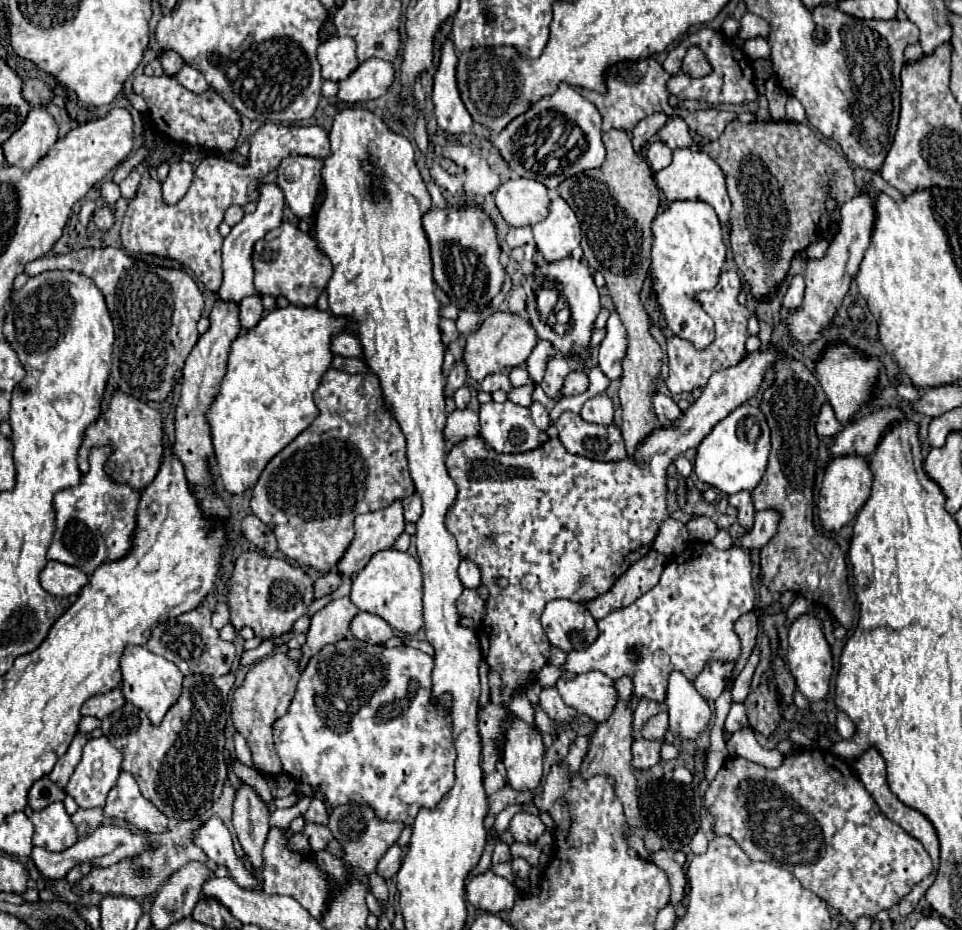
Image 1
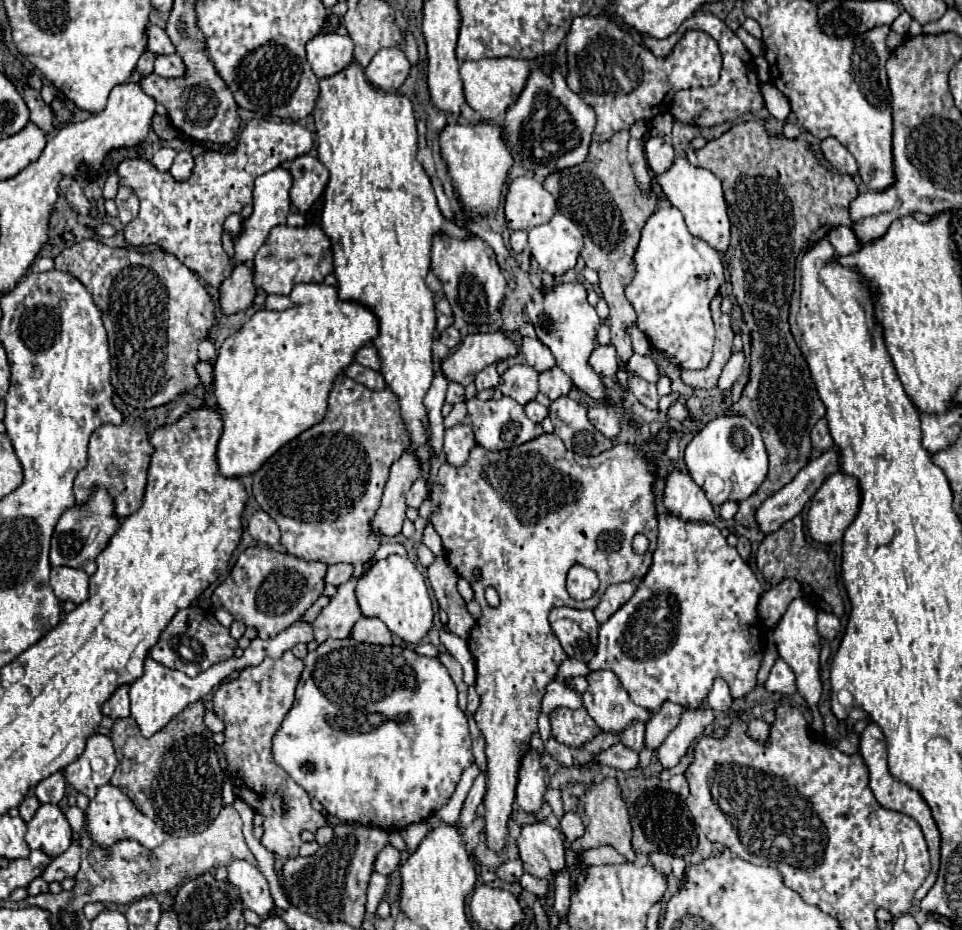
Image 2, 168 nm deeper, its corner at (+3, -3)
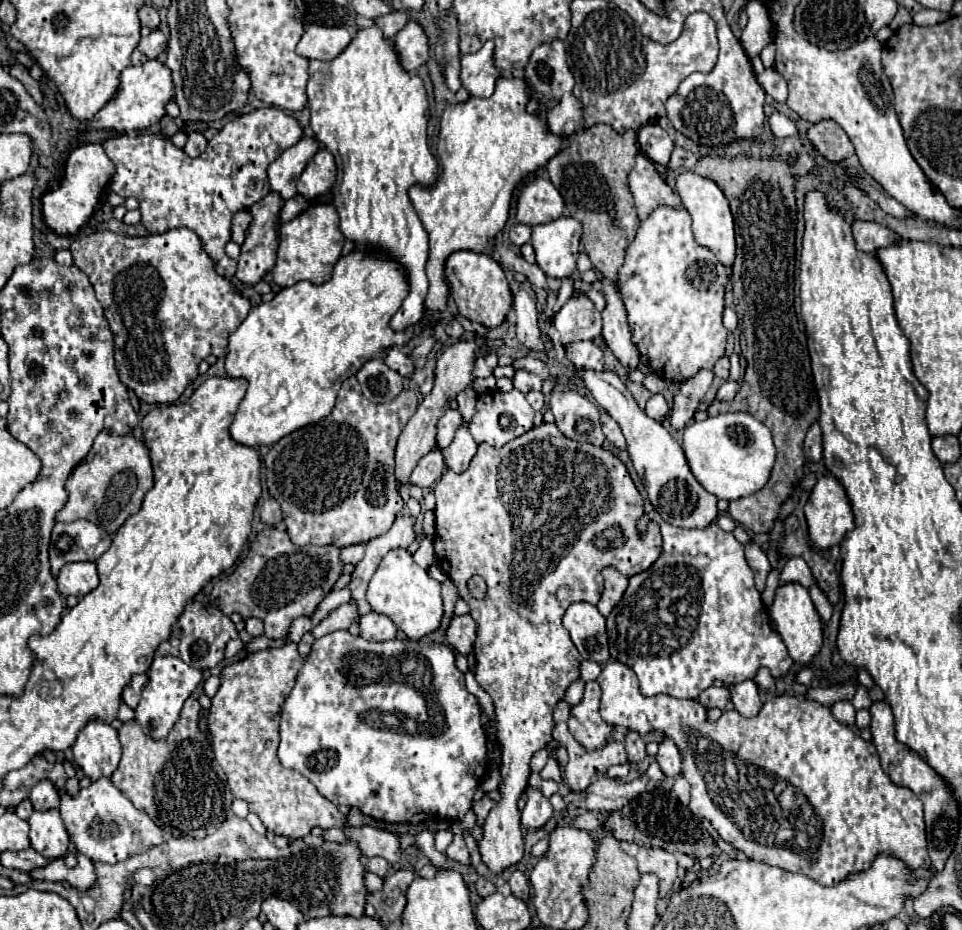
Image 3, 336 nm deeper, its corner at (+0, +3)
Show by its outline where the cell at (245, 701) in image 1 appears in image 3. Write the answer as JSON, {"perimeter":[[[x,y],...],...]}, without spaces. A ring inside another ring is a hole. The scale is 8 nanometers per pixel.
{"perimeter":[[[289,642],[281,648],[245,654],[221,670],[221,686],[211,698],[207,728],[211,734],[215,760],[227,774],[227,786],[235,798],[245,800],[249,810],[259,814],[261,822],[273,834],[305,838],[313,826],[321,826],[323,830],[337,826],[351,842],[357,842],[361,854],[367,858],[381,856],[389,864],[395,864],[401,856],[395,834],[373,826],[347,826],[347,816],[341,814],[333,802],[323,798],[303,774],[283,768],[277,758],[279,714],[295,686],[301,666],[303,658],[297,652],[297,644]]]}

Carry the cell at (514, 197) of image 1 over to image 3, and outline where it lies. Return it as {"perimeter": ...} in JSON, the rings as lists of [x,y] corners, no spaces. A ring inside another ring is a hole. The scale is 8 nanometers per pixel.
{"perimeter":[[[545,178],[529,182],[517,202],[517,222],[537,226],[559,218],[565,212],[565,202],[559,190]]]}

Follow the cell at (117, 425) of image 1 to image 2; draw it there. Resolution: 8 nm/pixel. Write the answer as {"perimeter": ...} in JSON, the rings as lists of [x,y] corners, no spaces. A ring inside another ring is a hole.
{"perimeter":[[[130,418],[122,424],[104,424],[100,426],[88,444],[88,464],[78,472],[74,480],[74,496],[78,504],[86,502],[90,496],[90,490],[96,486],[104,486],[110,496],[116,502],[116,514],[120,518],[136,512],[144,498],[146,488],[146,474],[150,466],[150,458],[154,454],[154,448],[148,438],[148,424],[142,418]]]}

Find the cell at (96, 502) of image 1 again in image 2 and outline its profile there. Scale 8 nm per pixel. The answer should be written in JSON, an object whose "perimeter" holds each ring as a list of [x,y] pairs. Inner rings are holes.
{"perimeter":[[[98,486],[92,490],[90,500],[86,504],[74,504],[68,508],[52,534],[52,550],[50,550],[50,564],[52,566],[70,566],[82,568],[86,574],[96,572],[96,556],[108,546],[110,538],[116,534],[120,518],[114,512],[114,498],[106,492],[106,488]]]}

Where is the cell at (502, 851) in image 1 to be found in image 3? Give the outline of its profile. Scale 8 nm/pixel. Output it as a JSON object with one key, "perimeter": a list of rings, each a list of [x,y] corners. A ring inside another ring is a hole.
{"perimeter":[[[515,870],[513,876],[509,878],[509,886],[511,886],[511,892],[513,892],[517,898],[525,900],[525,902],[527,902],[527,898],[531,896],[529,878],[527,878],[523,872],[519,872],[519,870]]]}

